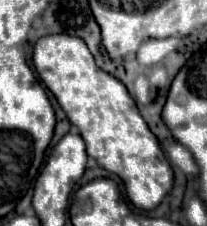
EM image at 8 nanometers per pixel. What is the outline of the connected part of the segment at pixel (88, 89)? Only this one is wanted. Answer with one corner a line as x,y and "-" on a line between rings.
42,36
34,46
32,62
38,76
66,112
68,120
78,126
80,136
86,142
88,156
96,158
102,168
122,178
126,194
136,208
156,208
172,190
174,172
162,152
158,138
140,116
126,86
112,74
100,70
86,42
76,36

